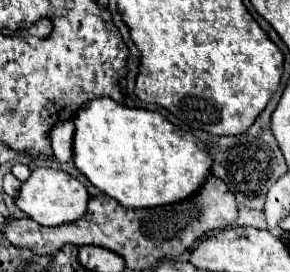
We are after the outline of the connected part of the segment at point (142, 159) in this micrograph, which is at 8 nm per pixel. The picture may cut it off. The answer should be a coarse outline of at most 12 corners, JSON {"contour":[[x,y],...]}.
{"contour":[[77,110],[73,162],[125,208],[195,196],[213,156],[151,110]]}

